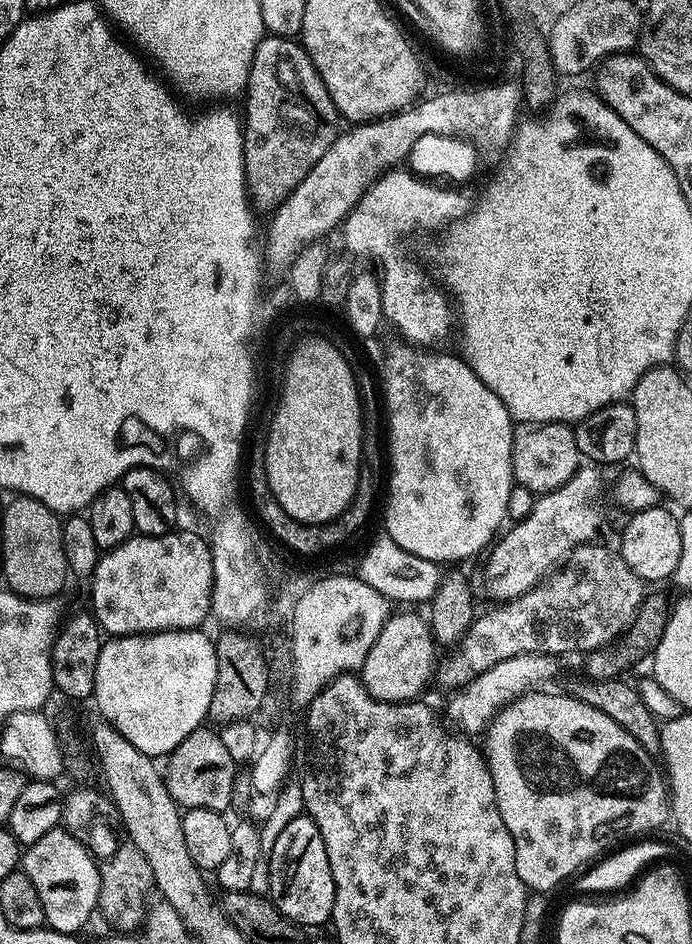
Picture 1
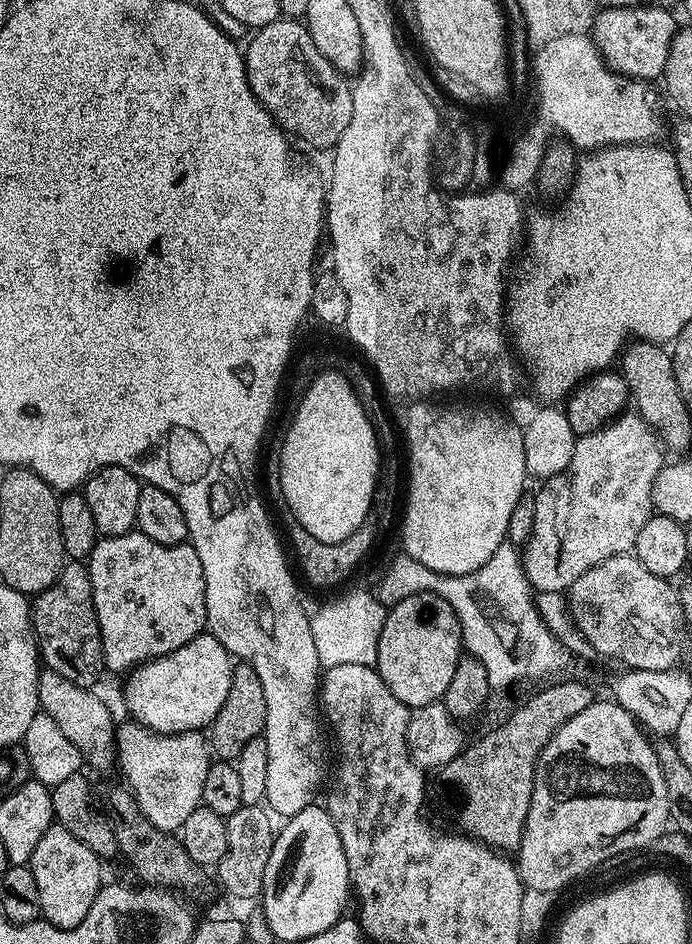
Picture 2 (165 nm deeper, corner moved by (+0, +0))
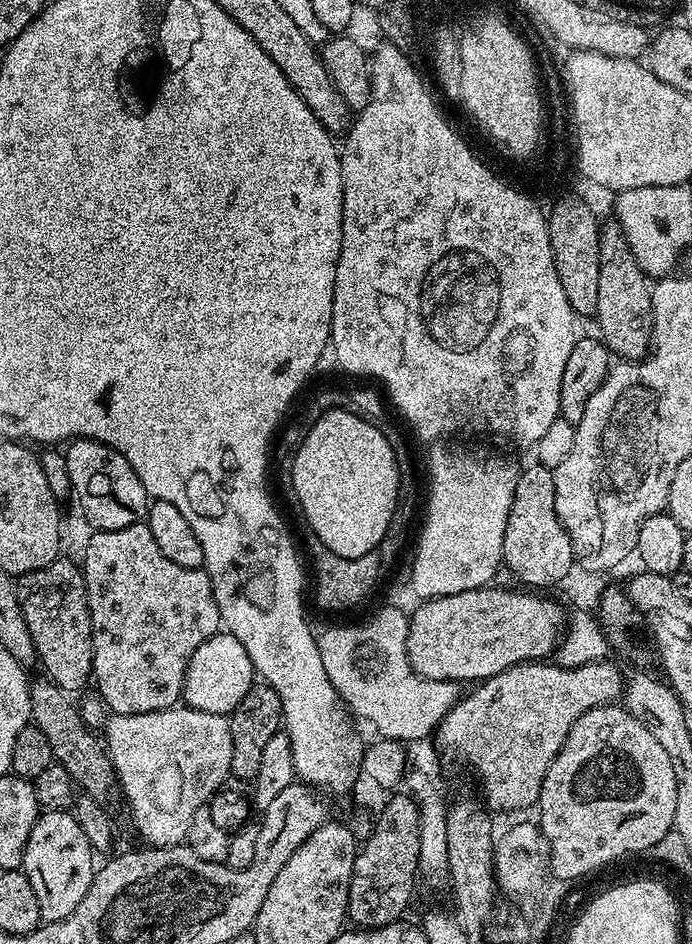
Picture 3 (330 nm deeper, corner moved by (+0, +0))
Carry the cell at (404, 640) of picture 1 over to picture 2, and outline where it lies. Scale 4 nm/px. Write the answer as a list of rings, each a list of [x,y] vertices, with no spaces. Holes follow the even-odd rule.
[[[421,592],[387,609],[382,634],[378,638],[378,658],[374,665],[382,682],[408,709],[435,704],[443,697],[462,655],[460,623],[450,606],[432,592]]]

